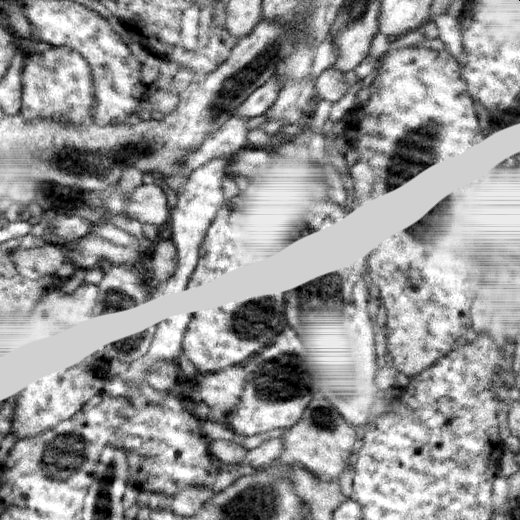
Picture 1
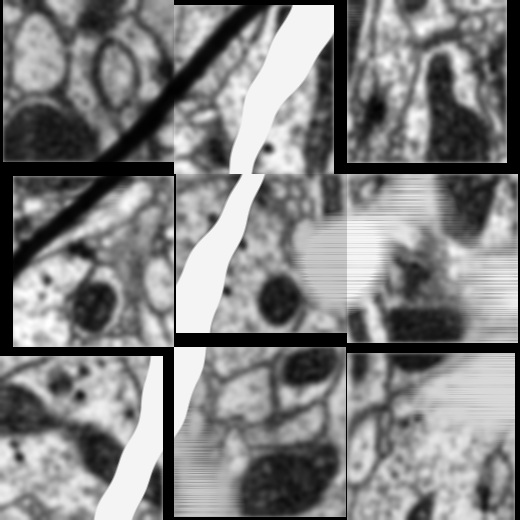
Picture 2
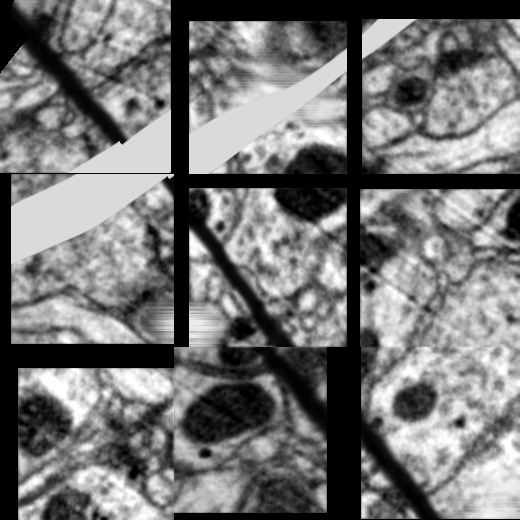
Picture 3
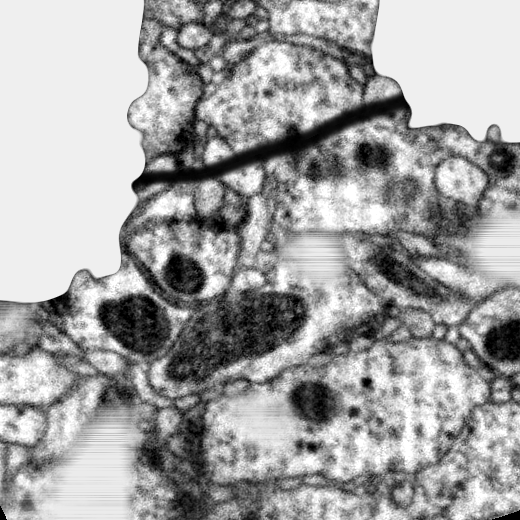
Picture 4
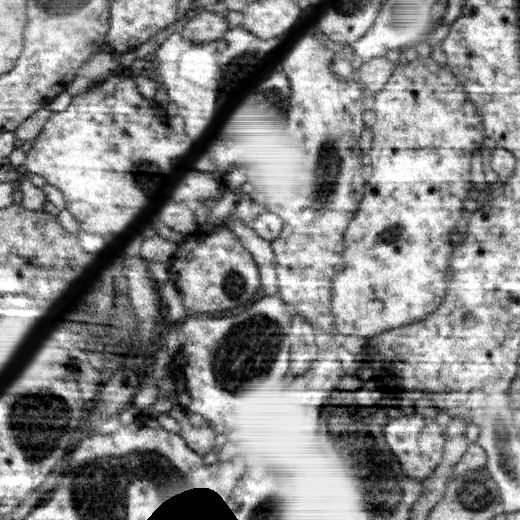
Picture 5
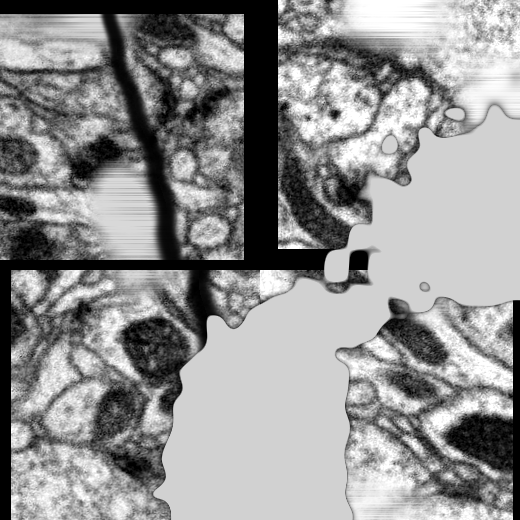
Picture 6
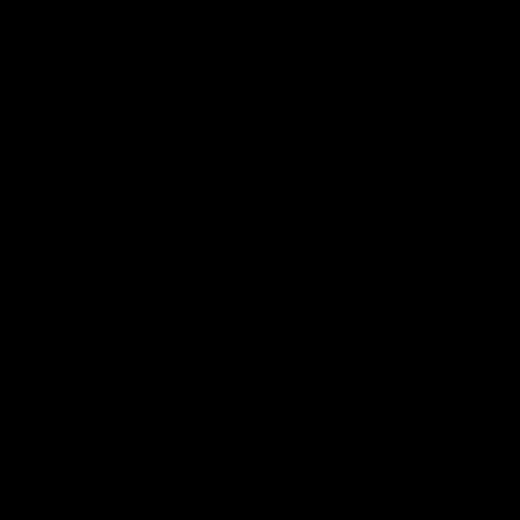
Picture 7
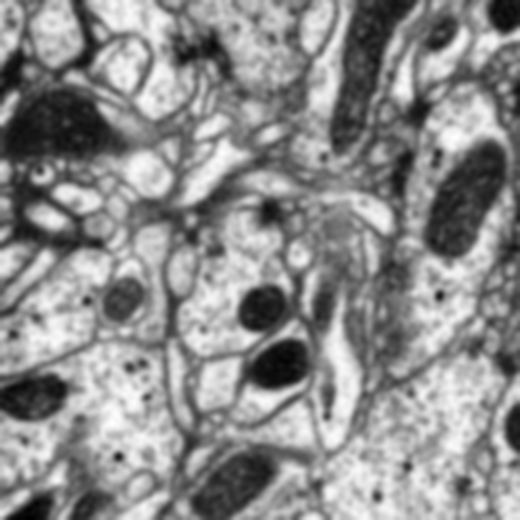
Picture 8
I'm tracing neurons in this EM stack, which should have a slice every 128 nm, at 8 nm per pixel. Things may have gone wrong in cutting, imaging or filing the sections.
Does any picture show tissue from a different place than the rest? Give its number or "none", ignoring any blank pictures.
none

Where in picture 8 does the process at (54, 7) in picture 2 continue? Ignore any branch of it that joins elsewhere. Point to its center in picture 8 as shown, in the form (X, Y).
(170, 84)

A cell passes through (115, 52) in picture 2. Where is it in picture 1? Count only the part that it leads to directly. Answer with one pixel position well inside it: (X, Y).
(59, 85)

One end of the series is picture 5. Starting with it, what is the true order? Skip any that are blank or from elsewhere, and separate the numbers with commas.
5, 3, 4, 6, 1, 8, 2

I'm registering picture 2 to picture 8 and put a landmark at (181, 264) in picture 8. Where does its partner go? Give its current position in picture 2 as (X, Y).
(155, 261)

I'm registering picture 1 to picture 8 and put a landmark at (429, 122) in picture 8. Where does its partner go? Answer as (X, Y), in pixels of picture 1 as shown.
(379, 75)

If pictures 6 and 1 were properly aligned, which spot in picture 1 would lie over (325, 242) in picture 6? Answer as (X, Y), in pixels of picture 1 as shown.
(202, 126)

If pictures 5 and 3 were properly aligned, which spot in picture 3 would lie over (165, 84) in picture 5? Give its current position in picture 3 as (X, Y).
(252, 149)

